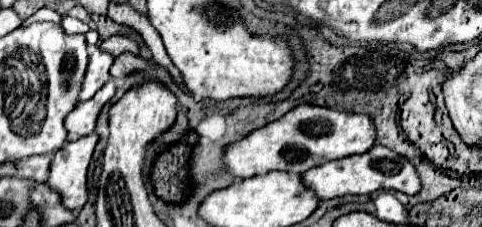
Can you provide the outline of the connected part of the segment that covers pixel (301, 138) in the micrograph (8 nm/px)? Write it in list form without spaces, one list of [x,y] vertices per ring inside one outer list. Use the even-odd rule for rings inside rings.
[[[302,104],[290,110],[280,120],[254,130],[250,136],[228,146],[224,164],[232,176],[250,178],[272,170],[286,170],[304,174],[306,170],[330,160],[346,158],[352,154],[364,154],[374,146],[376,128],[370,116],[354,112],[338,112],[324,106]]]

